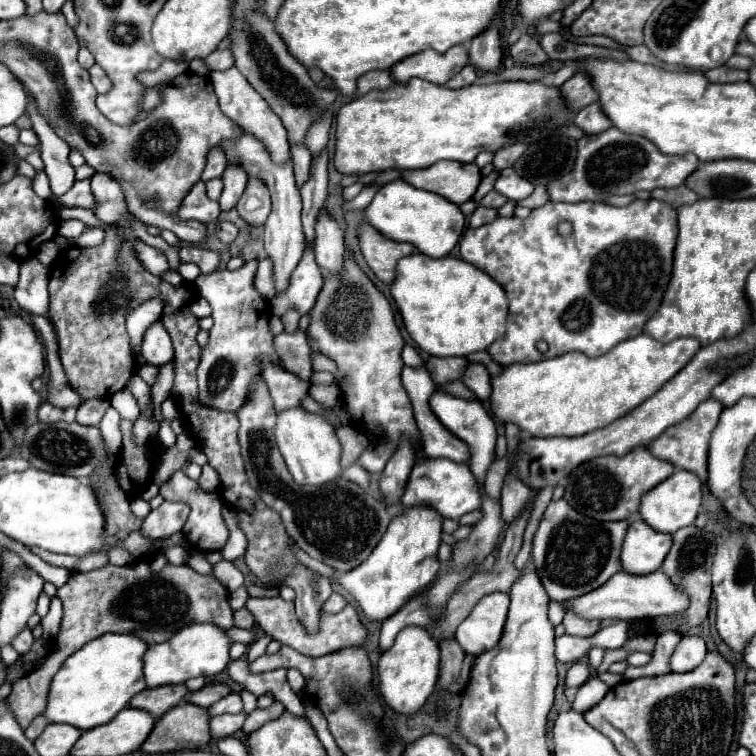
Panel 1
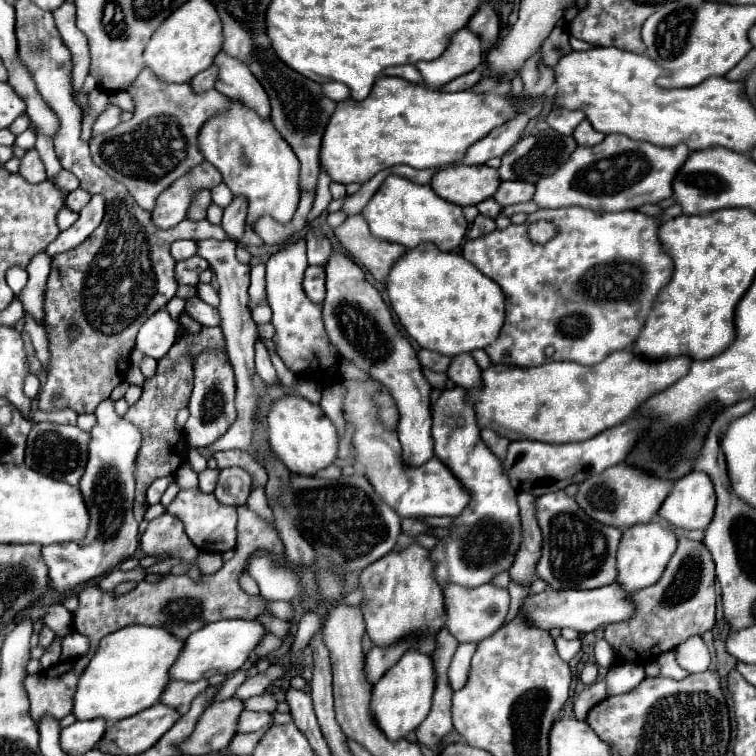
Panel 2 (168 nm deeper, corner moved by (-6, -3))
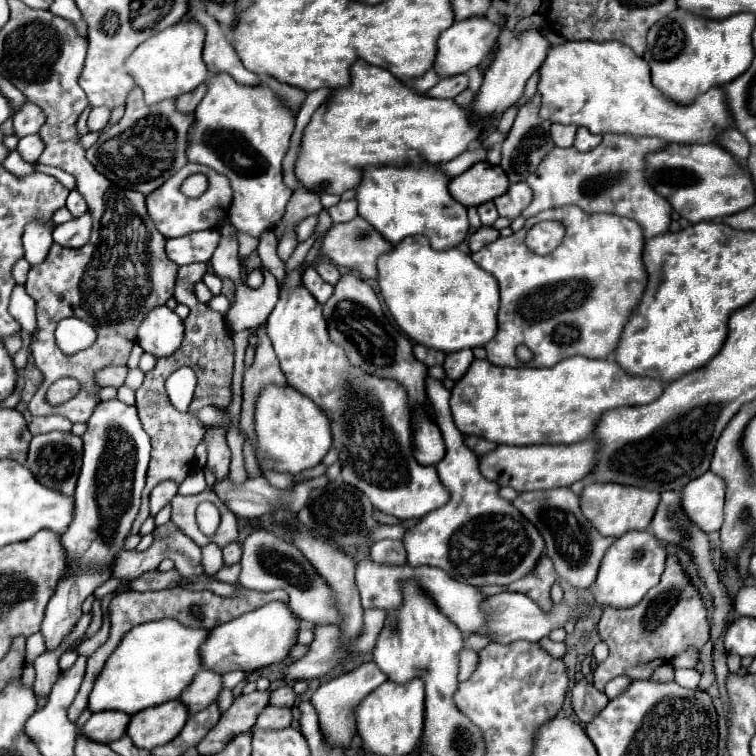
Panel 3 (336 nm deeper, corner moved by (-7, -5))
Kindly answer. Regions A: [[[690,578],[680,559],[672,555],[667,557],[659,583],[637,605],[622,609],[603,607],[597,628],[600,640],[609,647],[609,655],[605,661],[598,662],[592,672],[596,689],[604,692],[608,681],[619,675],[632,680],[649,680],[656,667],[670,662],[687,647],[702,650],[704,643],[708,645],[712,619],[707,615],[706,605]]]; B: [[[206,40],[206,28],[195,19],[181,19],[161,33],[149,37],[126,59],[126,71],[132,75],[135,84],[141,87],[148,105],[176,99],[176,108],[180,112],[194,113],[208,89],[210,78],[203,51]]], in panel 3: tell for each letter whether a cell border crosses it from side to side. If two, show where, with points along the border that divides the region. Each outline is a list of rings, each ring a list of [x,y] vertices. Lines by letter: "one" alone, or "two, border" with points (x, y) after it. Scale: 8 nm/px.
A: one
B: two, border (206, 82), (201, 82), (193, 89), (175, 98)

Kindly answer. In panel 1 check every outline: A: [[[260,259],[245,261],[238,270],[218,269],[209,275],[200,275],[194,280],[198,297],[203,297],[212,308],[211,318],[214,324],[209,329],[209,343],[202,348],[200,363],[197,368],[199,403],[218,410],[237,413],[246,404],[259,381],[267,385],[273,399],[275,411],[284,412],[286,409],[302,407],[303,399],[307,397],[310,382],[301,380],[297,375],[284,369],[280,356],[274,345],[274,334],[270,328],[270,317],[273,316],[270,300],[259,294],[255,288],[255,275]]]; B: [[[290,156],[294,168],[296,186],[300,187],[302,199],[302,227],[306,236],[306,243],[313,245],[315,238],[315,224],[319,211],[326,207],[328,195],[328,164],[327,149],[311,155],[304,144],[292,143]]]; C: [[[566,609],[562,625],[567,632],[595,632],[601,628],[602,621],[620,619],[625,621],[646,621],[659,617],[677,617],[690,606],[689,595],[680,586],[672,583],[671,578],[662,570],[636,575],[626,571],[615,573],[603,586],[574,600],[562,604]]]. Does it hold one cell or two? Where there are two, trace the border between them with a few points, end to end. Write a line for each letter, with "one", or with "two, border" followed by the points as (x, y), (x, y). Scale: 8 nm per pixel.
A: two, border (282, 366), (276, 366), (264, 357), (261, 360), (263, 381)
B: two, border (312, 155), (306, 180), (301, 187)
C: two, border (567, 610), (571, 609), (584, 618), (599, 619), (601, 621)

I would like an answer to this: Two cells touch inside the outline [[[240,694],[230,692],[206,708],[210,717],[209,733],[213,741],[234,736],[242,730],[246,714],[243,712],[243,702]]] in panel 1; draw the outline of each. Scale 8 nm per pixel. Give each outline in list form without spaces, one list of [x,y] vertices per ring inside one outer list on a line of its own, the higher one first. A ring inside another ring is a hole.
[[[230,692],[224,696],[223,699],[220,699],[218,702],[215,702],[206,708],[210,718],[215,716],[220,716],[220,714],[239,714],[243,711],[243,702],[241,700],[240,694],[235,692]]]
[[[241,712],[239,714],[220,714],[210,718],[209,733],[213,741],[226,738],[226,736],[234,736],[236,732],[242,730],[245,723],[246,714]]]

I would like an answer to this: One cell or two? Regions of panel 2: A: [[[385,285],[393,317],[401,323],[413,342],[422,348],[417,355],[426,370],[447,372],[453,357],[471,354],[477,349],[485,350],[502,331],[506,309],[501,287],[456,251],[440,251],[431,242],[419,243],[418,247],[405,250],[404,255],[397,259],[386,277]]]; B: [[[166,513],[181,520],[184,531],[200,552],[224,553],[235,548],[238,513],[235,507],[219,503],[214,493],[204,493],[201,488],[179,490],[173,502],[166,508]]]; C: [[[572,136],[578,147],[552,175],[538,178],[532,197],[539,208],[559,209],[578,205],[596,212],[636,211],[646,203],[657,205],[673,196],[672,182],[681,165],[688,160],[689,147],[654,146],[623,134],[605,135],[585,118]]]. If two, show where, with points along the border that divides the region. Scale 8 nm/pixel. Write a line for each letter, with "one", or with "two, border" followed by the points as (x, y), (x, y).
A: two, border (422, 348), (434, 350), (451, 358)
B: one
C: two, border (606, 136), (594, 145), (578, 146)

